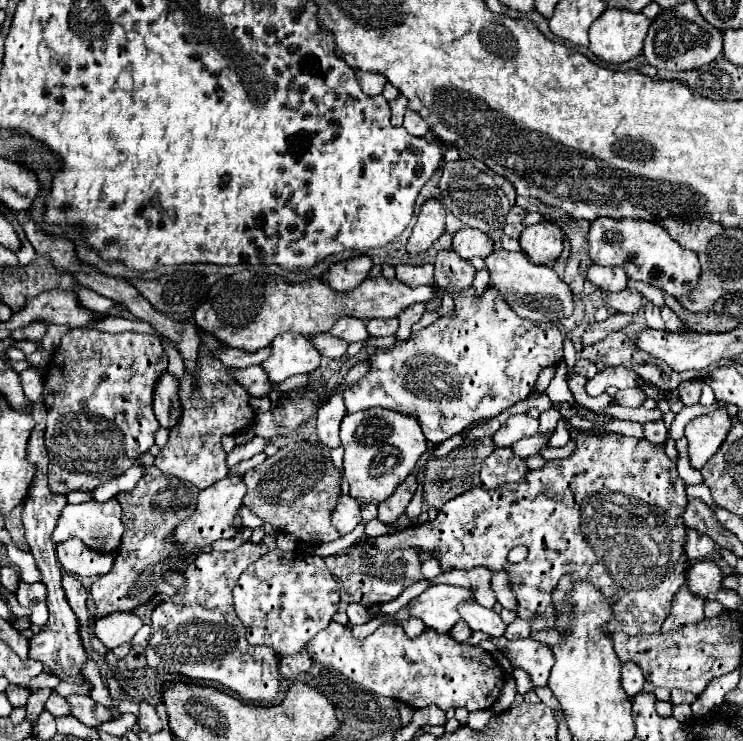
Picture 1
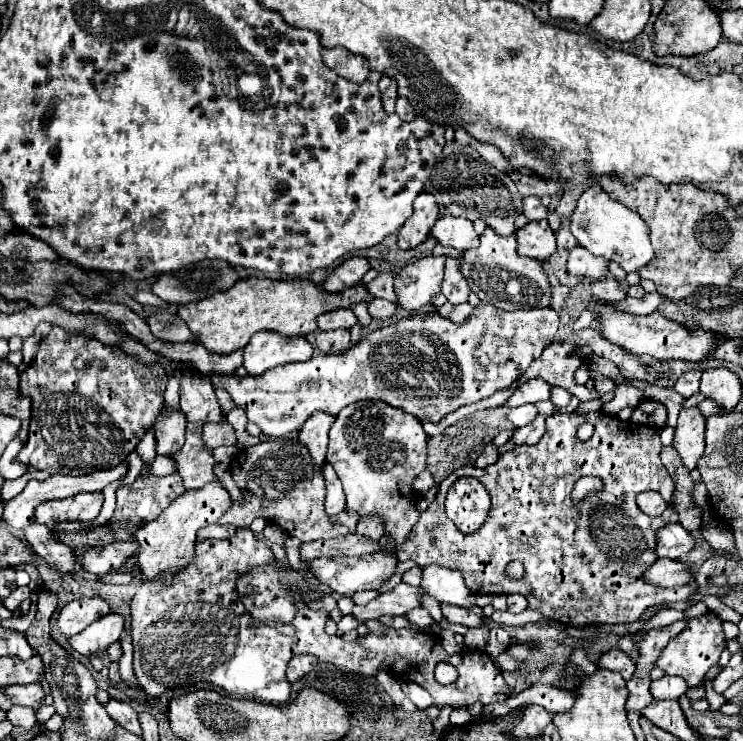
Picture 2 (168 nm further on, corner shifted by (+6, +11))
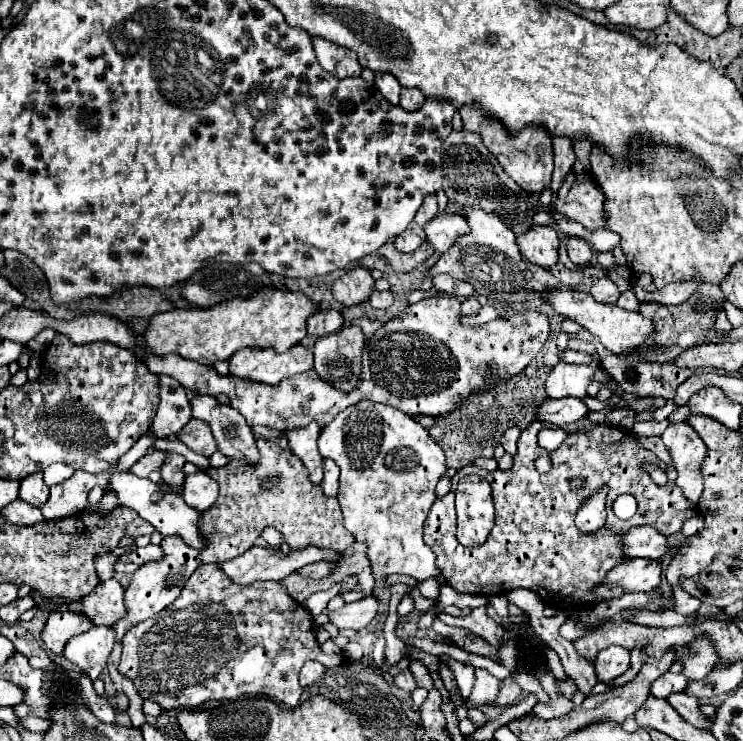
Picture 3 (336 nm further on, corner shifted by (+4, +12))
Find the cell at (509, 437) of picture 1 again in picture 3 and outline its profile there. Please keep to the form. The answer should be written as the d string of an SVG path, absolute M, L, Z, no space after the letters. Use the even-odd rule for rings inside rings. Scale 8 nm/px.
M560 398L560 400L544 400L536 410L536 420L550 424L570 424L586 416L588 408L580 398Z

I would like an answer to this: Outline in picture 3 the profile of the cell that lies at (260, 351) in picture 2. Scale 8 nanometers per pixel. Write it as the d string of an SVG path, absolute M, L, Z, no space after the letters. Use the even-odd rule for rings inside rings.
M302 344L292 346L284 354L278 354L274 348L244 348L230 358L232 376L262 384L278 384L284 376L308 372L312 366L314 356Z

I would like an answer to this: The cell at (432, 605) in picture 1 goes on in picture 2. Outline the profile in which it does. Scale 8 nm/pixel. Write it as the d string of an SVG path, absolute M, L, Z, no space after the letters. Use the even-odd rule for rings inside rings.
M398 583L392 591L378 595L366 605L354 605L352 615L364 623L370 619L380 619L382 615L406 615L408 611L418 607L420 595L426 591L422 587L410 587L406 583Z

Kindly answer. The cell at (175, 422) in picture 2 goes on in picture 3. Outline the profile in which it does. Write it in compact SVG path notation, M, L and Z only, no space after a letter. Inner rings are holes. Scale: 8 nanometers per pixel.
M164 452L166 454L166 460L164 464L160 466L160 474L162 474L162 480L172 484L172 486L180 486L184 482L184 474L182 474L182 466L184 466L184 456L176 454L176 452Z

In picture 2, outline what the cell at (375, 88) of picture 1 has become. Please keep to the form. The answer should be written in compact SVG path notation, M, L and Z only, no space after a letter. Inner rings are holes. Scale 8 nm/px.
M344 47L322 49L322 59L340 77L344 77L348 81L354 81L354 83L366 81L368 73L370 73L370 67L368 67L366 59L360 57L360 55L354 55L350 51L346 51Z

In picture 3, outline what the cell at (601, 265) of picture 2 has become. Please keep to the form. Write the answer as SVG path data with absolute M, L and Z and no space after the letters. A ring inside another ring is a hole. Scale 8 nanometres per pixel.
M570 238L568 240L568 256L570 256L572 264L576 264L578 268L588 268L588 266L592 266L594 252L586 240Z

